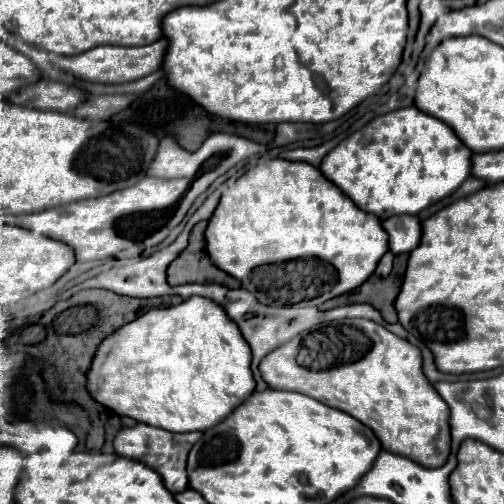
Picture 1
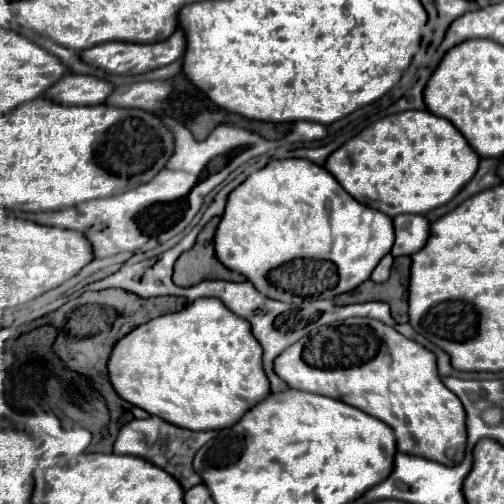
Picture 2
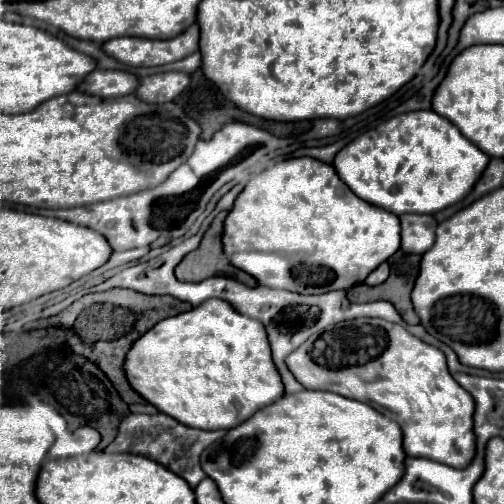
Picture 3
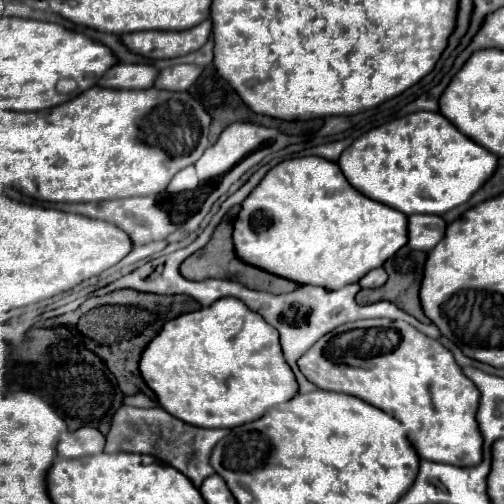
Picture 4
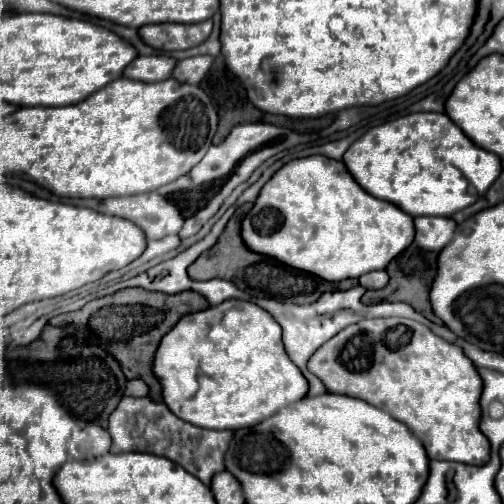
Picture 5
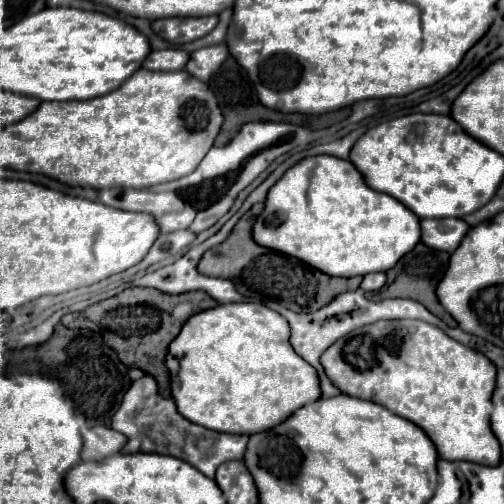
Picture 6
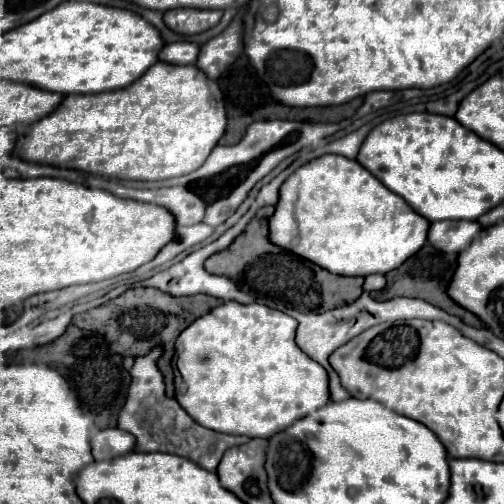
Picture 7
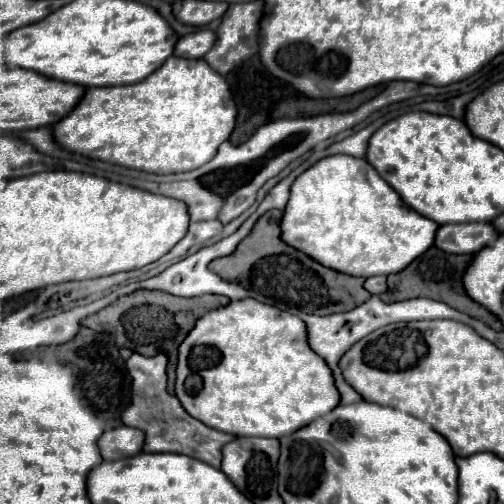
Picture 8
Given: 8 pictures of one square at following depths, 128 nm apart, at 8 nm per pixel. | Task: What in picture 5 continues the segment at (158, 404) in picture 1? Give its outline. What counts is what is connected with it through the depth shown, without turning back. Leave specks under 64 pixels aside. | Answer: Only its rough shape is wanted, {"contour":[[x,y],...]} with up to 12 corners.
{"contour":[[246,300],[160,342],[164,402],[190,424],[260,424],[308,394],[280,324]]}

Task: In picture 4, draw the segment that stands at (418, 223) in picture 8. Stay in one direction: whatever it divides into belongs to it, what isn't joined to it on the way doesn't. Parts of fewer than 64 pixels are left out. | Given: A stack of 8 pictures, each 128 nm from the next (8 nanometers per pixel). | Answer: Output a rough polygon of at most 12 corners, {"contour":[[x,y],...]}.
{"contour":[[288,158],[234,220],[242,260],[328,290],[408,216],[336,162]]}

